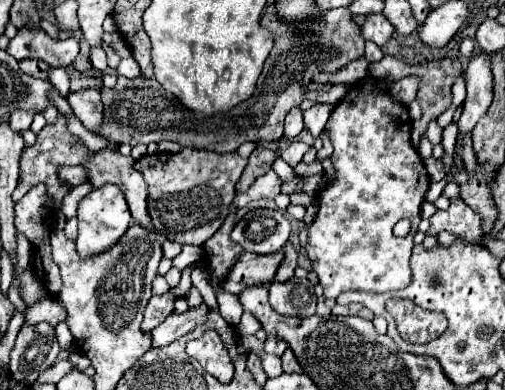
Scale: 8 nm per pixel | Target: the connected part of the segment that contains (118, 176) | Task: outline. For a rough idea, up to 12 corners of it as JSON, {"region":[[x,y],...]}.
{"region":[[99,151],[85,163],[95,189],[125,193],[135,223],[155,231],[147,183],[131,155]]}

